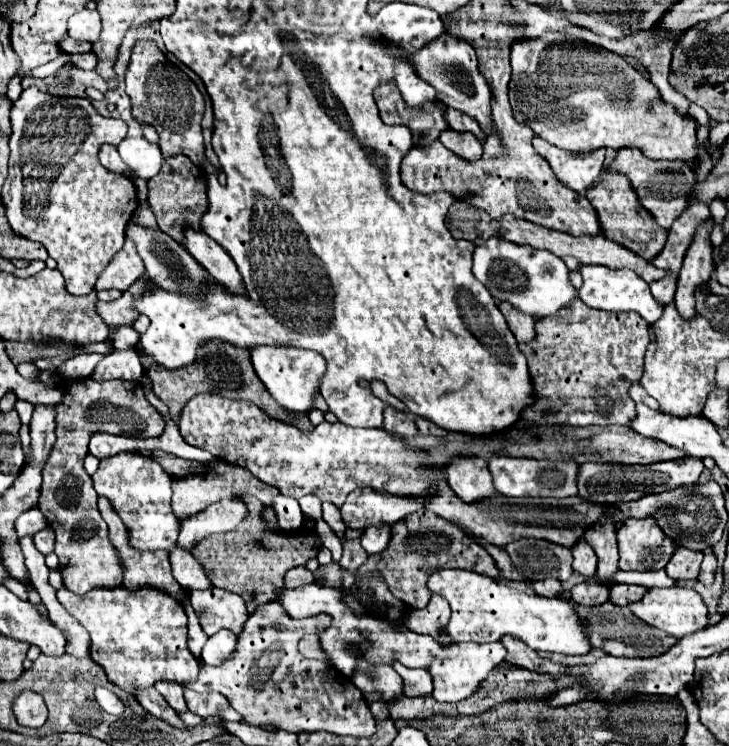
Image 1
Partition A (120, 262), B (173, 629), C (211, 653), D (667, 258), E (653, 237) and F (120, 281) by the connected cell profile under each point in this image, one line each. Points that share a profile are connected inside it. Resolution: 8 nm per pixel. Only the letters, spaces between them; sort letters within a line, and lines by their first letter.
A F
B
C
D
E

